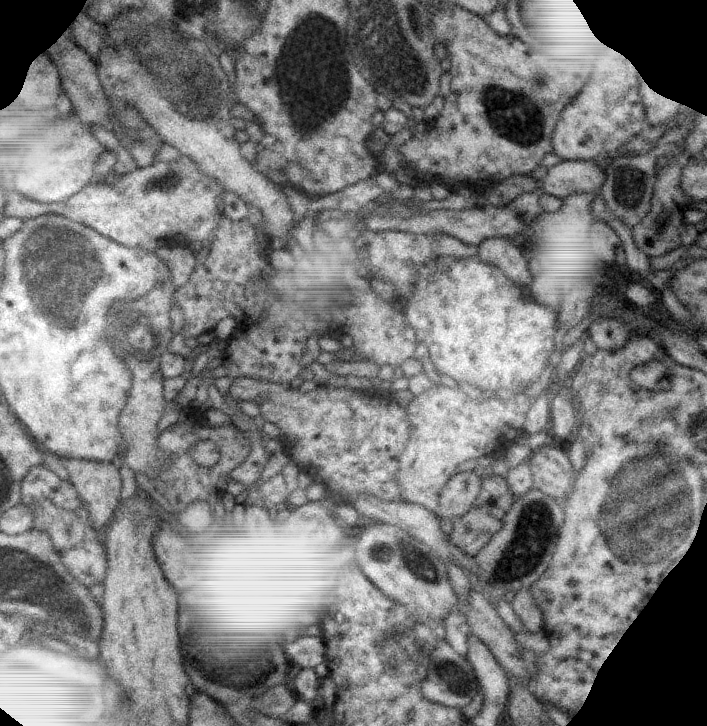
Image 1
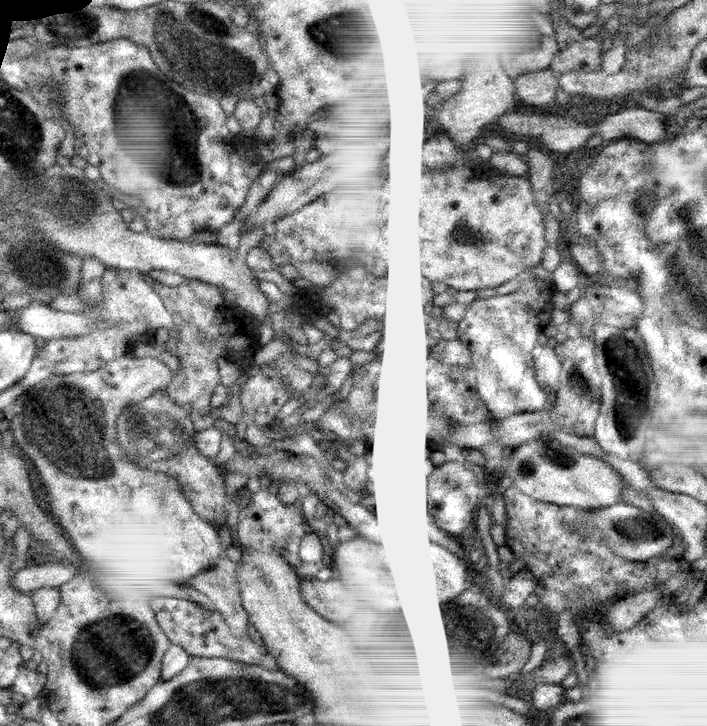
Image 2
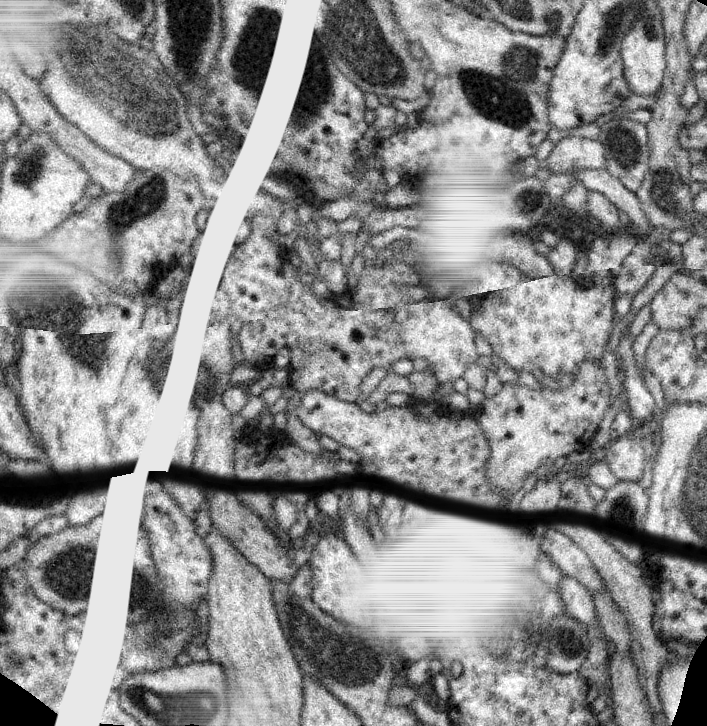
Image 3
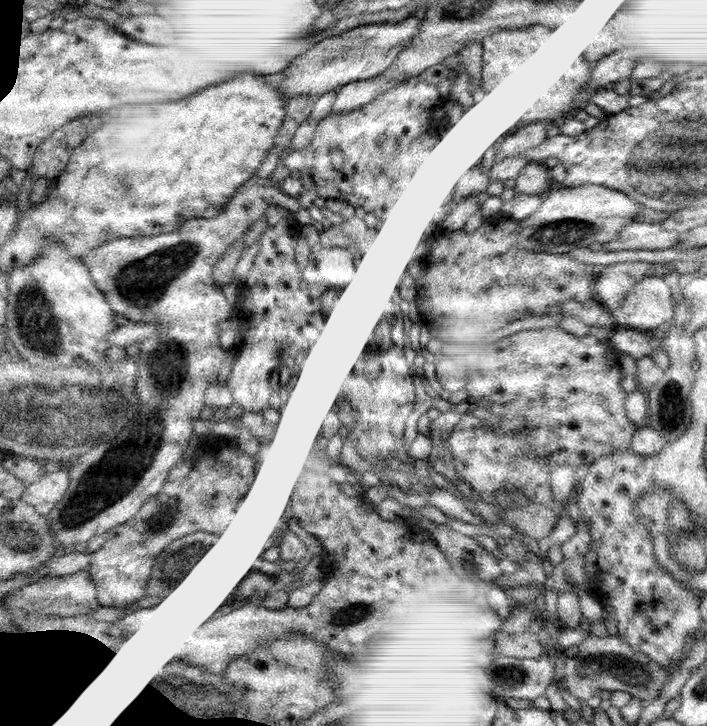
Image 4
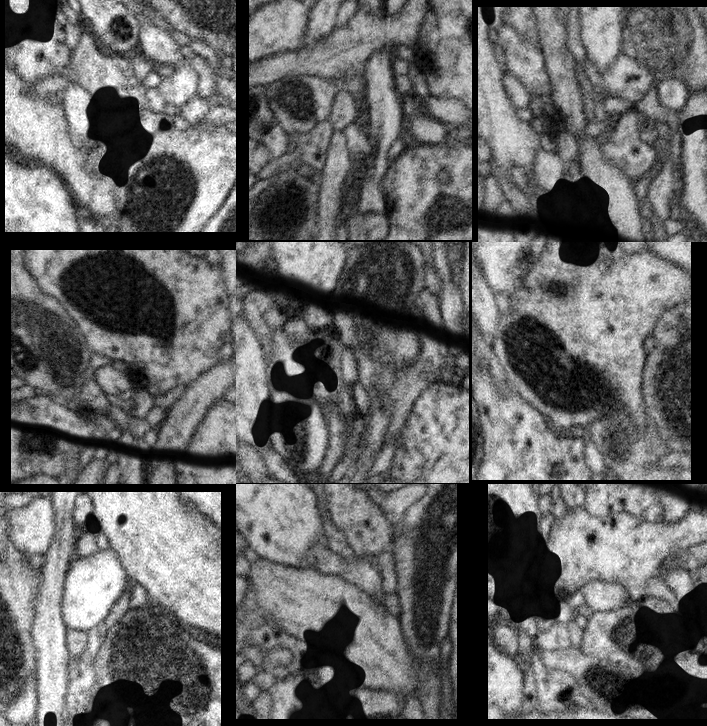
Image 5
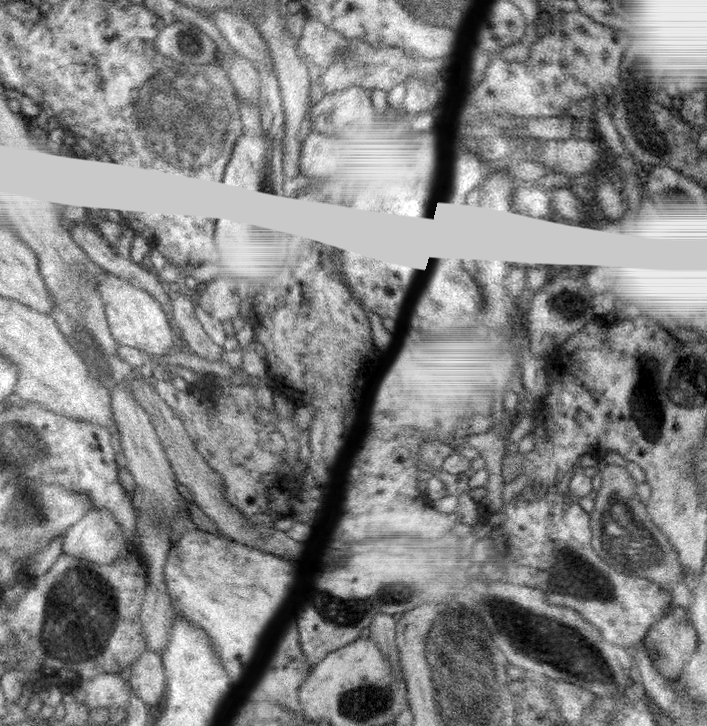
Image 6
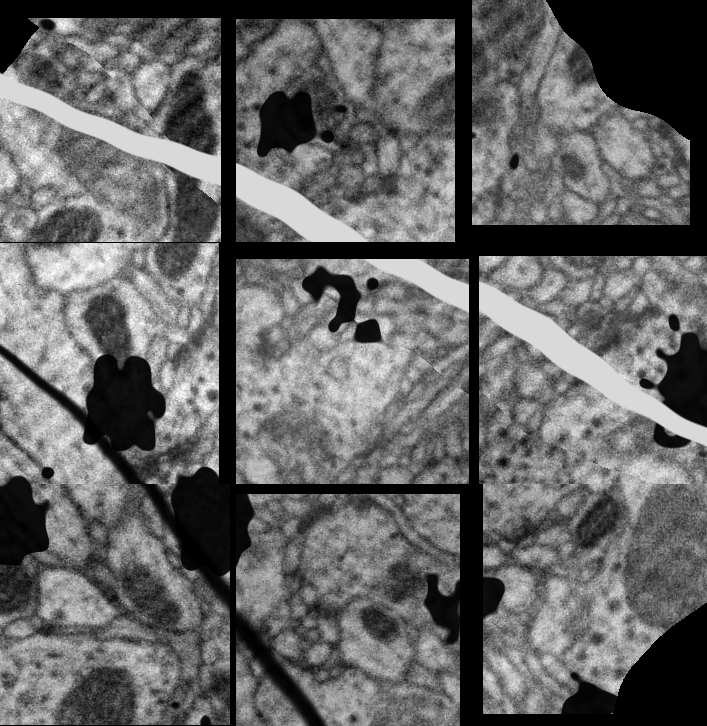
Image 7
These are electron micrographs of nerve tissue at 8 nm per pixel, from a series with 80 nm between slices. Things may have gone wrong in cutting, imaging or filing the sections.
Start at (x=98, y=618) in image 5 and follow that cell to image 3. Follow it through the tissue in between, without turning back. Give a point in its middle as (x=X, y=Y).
(x=41, y=186)

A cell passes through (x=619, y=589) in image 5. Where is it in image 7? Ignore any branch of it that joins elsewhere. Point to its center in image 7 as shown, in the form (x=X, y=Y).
(x=500, y=623)

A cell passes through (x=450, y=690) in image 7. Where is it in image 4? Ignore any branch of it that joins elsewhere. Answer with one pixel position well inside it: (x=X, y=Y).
(x=679, y=221)

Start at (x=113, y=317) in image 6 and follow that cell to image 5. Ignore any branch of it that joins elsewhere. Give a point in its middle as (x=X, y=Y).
(x=311, y=262)

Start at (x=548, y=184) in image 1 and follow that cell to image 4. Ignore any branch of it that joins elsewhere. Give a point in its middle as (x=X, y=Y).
(x=527, y=644)

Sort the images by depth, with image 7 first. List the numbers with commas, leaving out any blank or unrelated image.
7, 4, 6, 3, 1, 2, 5

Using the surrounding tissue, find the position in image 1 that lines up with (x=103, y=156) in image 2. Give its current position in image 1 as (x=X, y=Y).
(x=250, y=71)

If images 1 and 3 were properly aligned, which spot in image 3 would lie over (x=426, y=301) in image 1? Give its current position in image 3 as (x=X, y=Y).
(x=483, y=302)

